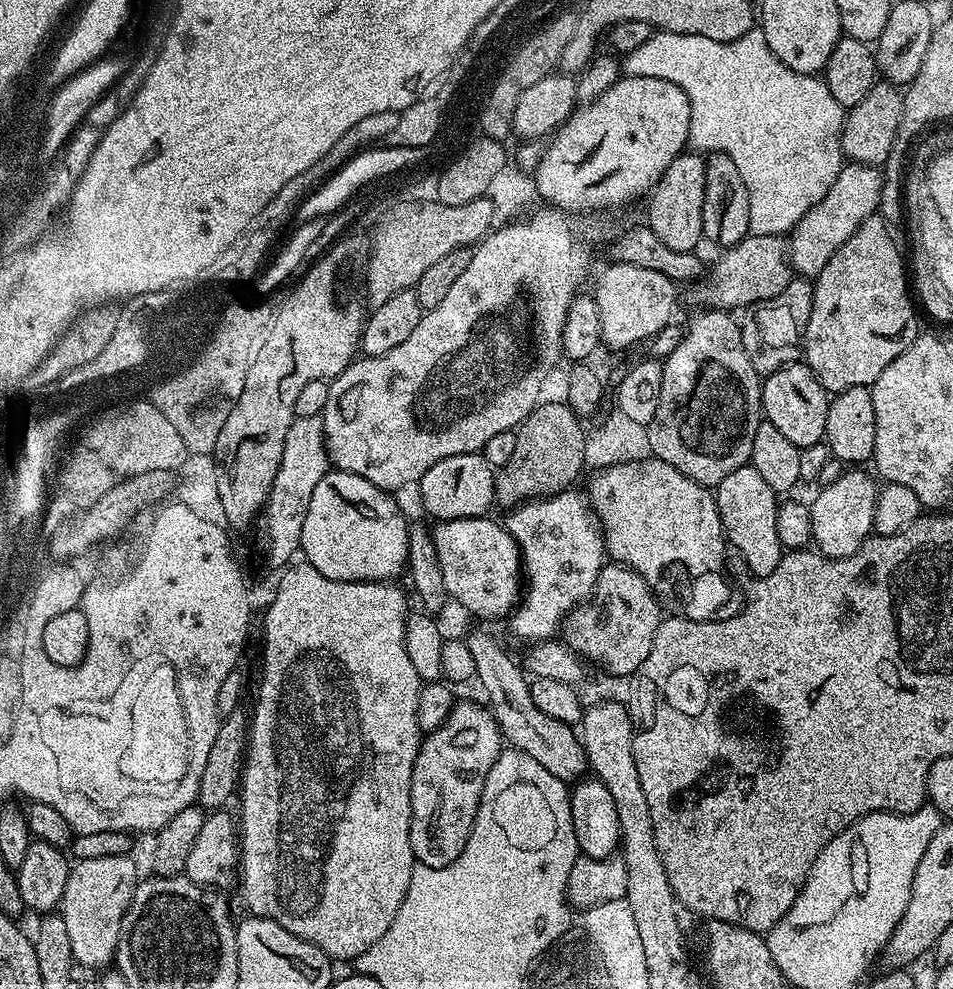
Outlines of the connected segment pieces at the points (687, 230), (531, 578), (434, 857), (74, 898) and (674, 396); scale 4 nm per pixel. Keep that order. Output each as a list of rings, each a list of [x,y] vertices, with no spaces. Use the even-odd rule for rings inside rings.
[[[685,150],[681,152],[678,158],[674,158],[674,162],[670,162],[670,166],[666,166],[662,178],[652,187],[652,191],[647,197],[647,227],[652,228],[654,234],[658,234],[658,238],[662,238],[662,242],[666,242],[666,246],[670,246],[670,250],[696,252],[699,249],[699,244],[702,244],[704,240],[704,227],[702,226],[702,202],[704,201],[704,187],[706,186],[704,162],[705,157],[695,151]]]
[[[576,491],[529,500],[507,513],[506,527],[520,549],[522,576],[526,581],[522,599],[510,616],[512,632],[520,640],[553,639],[571,612],[595,593],[598,574],[606,563],[604,530],[587,495]]]
[[[458,702],[452,708],[446,722],[442,722],[438,730],[427,733],[421,739],[410,778],[410,810],[412,811],[410,846],[415,863],[441,868],[450,866],[450,862],[454,862],[454,858],[462,854],[470,838],[470,830],[474,826],[474,818],[478,814],[486,774],[490,774],[490,766],[494,766],[501,751],[500,727],[496,724],[491,711],[487,707],[479,708],[476,704],[464,704],[464,702]]]
[[[131,855],[103,856],[77,860],[71,865],[65,894],[58,915],[65,920],[67,937],[77,965],[104,970],[116,959],[116,947],[122,930],[122,918],[138,883],[136,864]]]
[[[700,310],[687,322],[684,337],[674,354],[663,357],[662,394],[658,410],[647,425],[650,452],[653,457],[686,474],[701,486],[715,486],[733,470],[738,470],[752,459],[754,430],[762,419],[760,390],[762,376],[754,370],[746,346],[742,346],[742,334],[737,317],[727,311]]]

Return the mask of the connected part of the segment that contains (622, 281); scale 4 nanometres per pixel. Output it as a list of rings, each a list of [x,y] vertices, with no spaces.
[[[609,263],[609,268],[600,276],[596,284],[594,299],[598,306],[598,318],[600,319],[600,338],[605,345],[612,348],[631,349],[637,344],[643,344],[658,334],[665,326],[673,323],[672,311],[676,308],[677,285],[666,274],[658,274],[658,270],[646,270],[642,266],[633,264]]]

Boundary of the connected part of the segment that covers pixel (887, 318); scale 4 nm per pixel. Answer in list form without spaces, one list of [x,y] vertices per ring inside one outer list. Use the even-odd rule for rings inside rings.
[[[877,214],[866,218],[866,222],[862,222],[837,250],[834,258],[826,262],[826,270],[814,277],[814,302],[804,331],[802,360],[829,394],[854,386],[871,386],[882,370],[886,370],[886,366],[890,366],[890,362],[894,362],[894,358],[898,358],[898,354],[906,351],[916,340],[918,329],[916,312],[912,309],[914,300],[912,296],[908,297],[910,280],[907,275],[904,277],[906,260],[902,257],[902,252],[895,248],[887,234],[883,216]]]

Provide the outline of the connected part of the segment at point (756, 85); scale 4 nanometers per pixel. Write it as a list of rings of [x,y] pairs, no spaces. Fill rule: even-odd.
[[[657,31],[622,60],[625,76],[662,78],[674,82],[690,98],[688,144],[701,153],[725,152],[746,182],[750,194],[749,233],[783,237],[834,186],[846,163],[842,150],[842,130],[846,109],[830,94],[828,83],[819,75],[807,76],[790,70],[766,46],[764,33],[747,32],[734,42],[714,42],[694,34]]]

